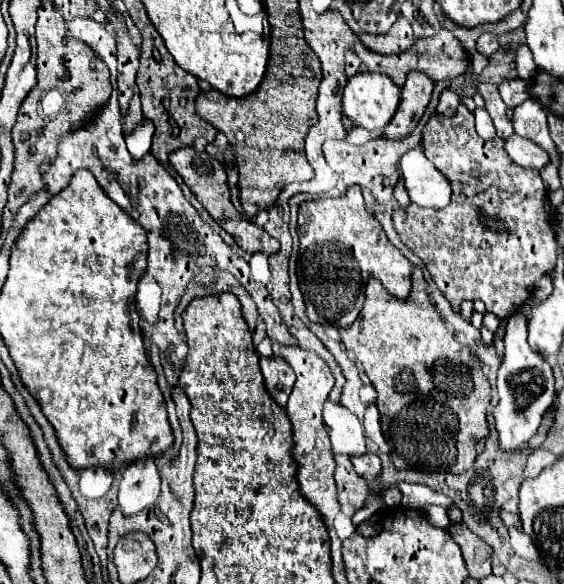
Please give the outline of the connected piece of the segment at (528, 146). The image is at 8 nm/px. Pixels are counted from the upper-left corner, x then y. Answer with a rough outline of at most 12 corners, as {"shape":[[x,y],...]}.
{"shape":[[520,135],[506,151],[520,167],[542,169],[548,153]]}

